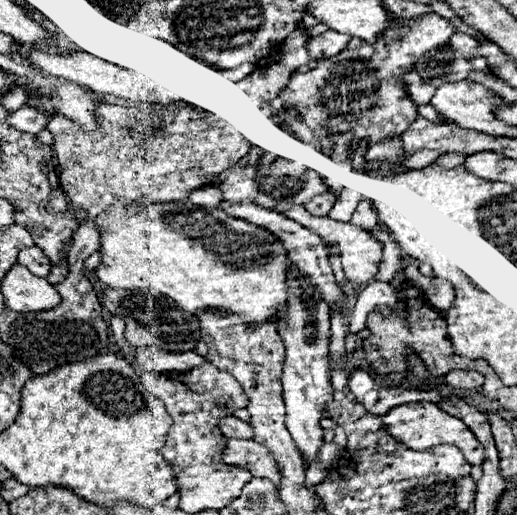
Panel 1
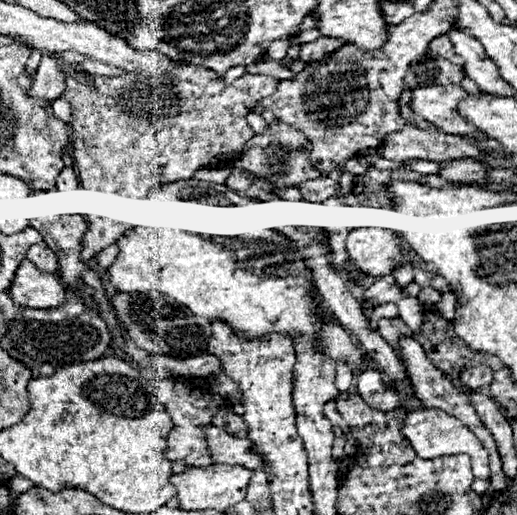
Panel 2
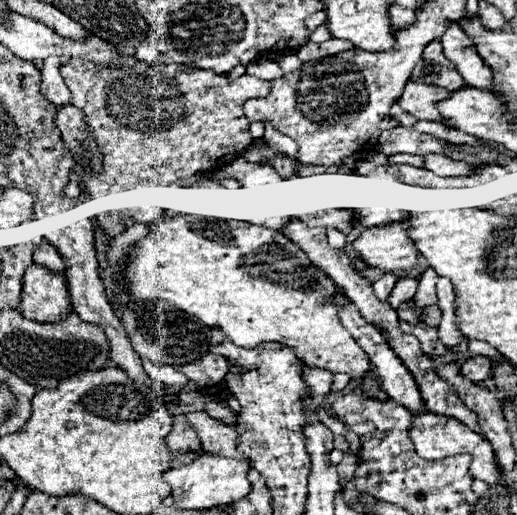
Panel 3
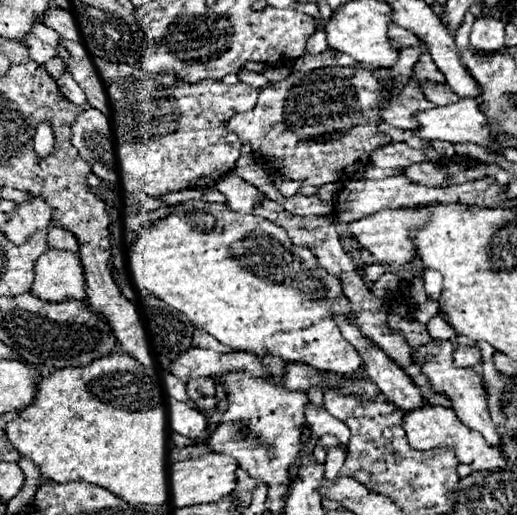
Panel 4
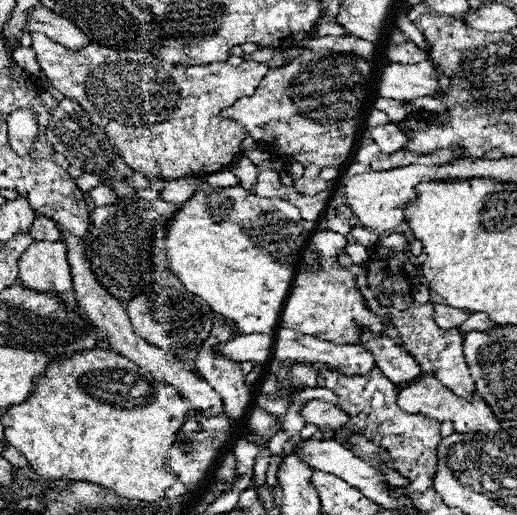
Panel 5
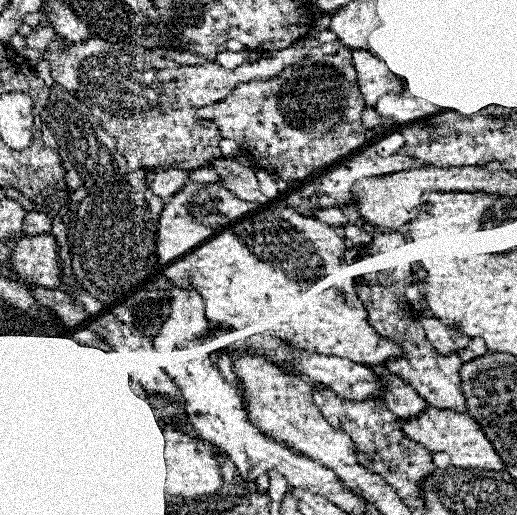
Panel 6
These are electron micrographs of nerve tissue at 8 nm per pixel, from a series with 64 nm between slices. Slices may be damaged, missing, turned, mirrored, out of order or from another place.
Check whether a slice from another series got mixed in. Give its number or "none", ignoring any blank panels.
none

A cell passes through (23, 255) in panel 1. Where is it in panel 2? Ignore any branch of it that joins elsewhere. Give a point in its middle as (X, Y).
(41, 254)

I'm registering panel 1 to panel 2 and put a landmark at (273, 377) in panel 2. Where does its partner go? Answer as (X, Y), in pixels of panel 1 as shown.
(264, 377)

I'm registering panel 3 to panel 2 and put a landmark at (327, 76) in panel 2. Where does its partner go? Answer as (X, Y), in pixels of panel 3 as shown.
(326, 77)

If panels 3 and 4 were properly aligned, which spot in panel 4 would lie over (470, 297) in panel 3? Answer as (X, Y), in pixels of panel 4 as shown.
(463, 293)

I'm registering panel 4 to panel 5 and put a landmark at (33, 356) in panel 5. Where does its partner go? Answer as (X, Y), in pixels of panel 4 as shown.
(44, 364)

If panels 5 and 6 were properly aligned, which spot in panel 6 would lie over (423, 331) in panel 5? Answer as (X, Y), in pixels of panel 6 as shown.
(423, 356)

